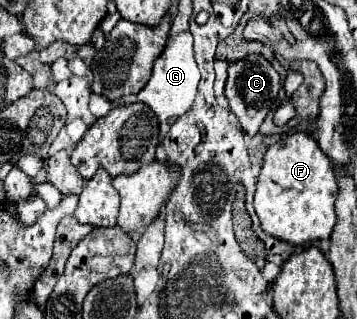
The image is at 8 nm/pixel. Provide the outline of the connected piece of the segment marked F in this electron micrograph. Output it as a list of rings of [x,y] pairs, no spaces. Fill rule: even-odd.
[[[296,132],[268,148],[254,194],[254,210],[266,234],[296,246],[330,238],[336,222],[336,196],[338,184],[330,158],[310,134]]]

